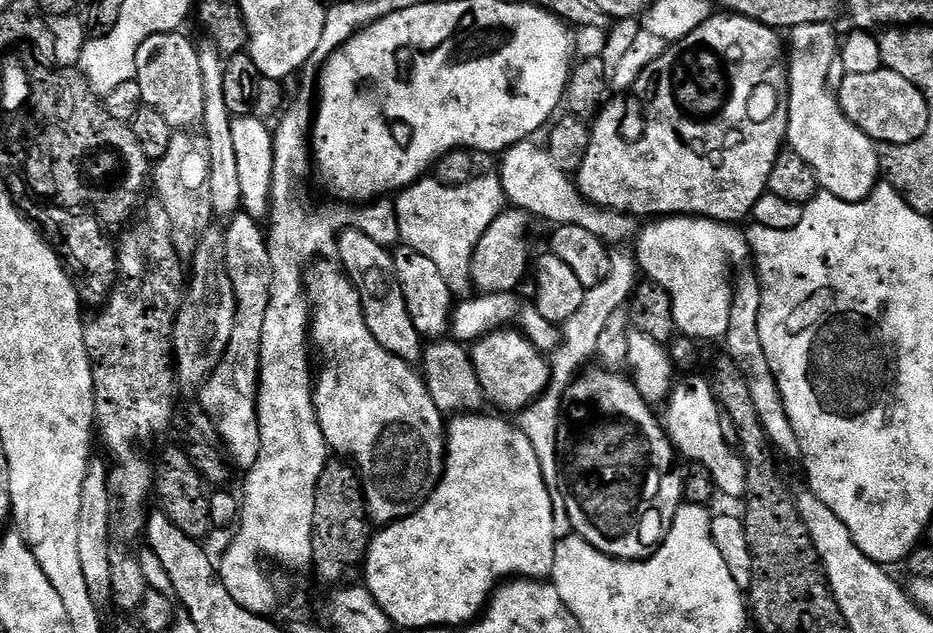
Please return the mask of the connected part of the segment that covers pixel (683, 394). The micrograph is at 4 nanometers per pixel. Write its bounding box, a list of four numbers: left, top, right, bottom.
[662,374,748,497]

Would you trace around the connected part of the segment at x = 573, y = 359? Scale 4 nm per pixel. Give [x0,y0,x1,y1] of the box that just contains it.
[518,248,640,540]

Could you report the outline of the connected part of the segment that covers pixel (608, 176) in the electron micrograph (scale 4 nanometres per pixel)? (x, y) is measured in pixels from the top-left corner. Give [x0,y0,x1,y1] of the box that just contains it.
[574,14,788,224]

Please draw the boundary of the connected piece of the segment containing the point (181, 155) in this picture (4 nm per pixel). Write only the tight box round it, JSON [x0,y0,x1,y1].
[150,130,214,258]

